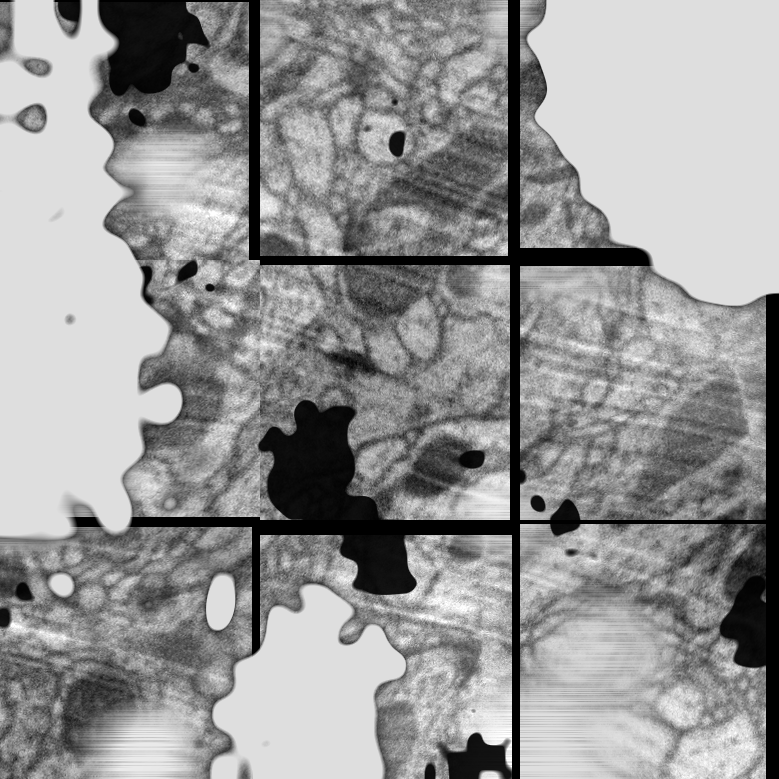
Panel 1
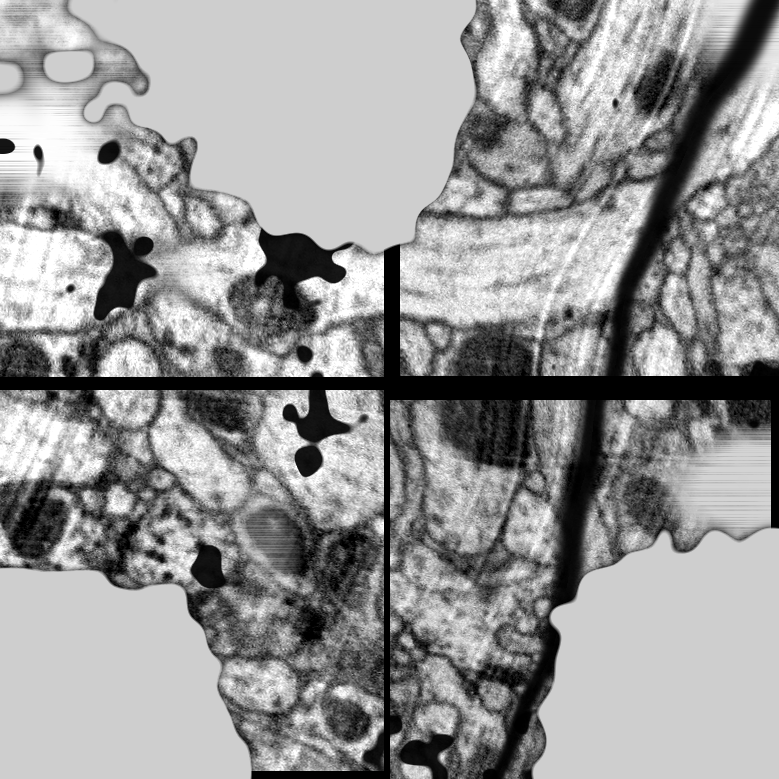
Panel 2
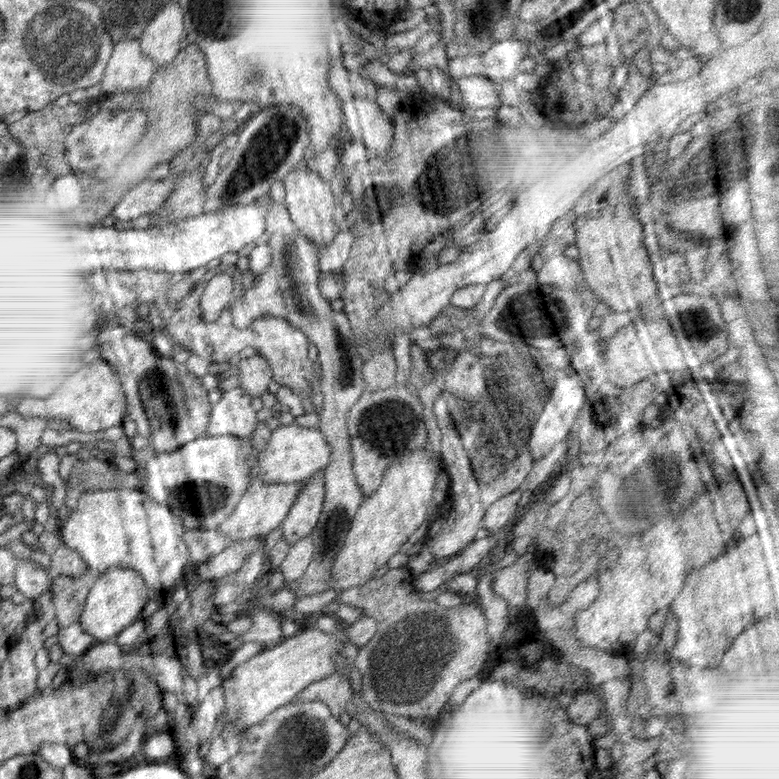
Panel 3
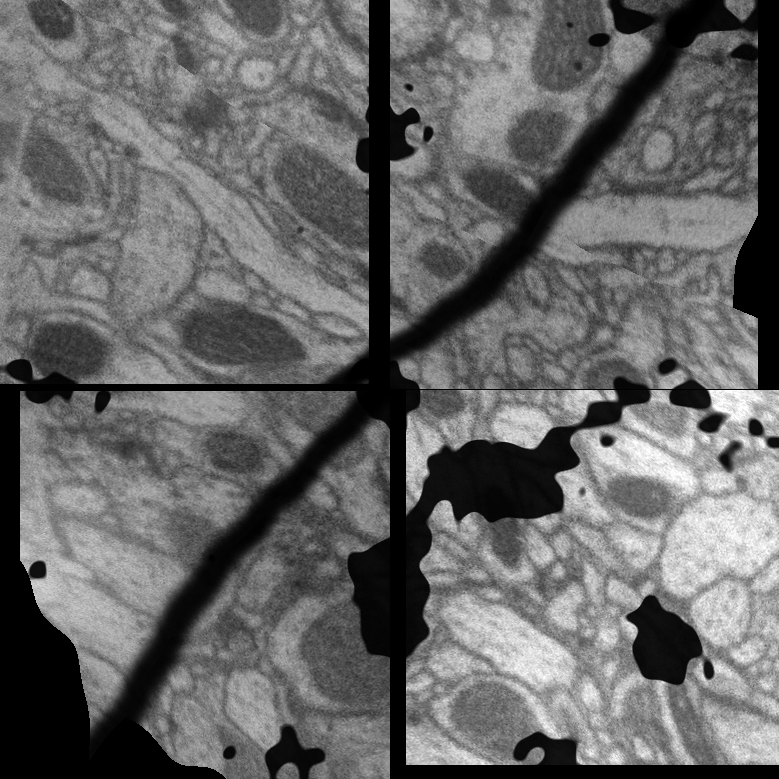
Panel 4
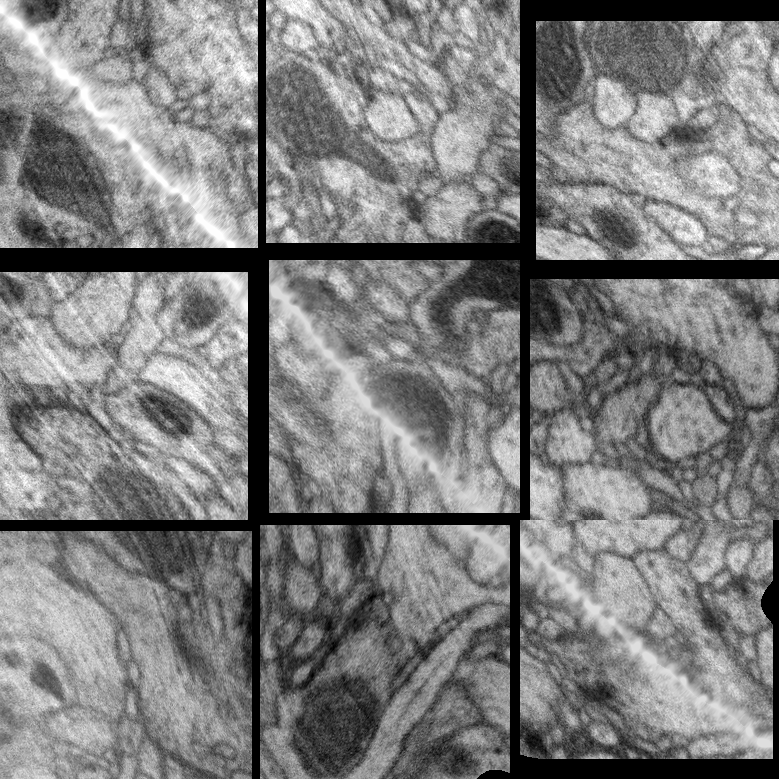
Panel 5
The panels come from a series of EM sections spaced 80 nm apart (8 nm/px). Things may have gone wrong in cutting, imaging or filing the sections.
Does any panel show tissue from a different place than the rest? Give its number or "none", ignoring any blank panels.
2

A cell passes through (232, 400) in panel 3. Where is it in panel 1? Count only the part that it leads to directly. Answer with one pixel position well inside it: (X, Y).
(683, 706)

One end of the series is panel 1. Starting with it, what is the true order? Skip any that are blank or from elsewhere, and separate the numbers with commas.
1, 5, 3, 4

